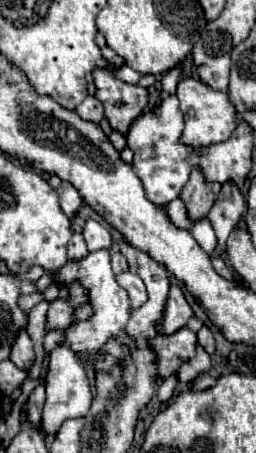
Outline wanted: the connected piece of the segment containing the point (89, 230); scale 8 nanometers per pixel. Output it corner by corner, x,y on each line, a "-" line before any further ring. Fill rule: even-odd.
86,220
84,228
82,228
82,236
84,236
90,252
96,252
96,250
102,250
102,248
108,248
108,250
112,248
110,232
106,230
106,226
102,226
96,220

